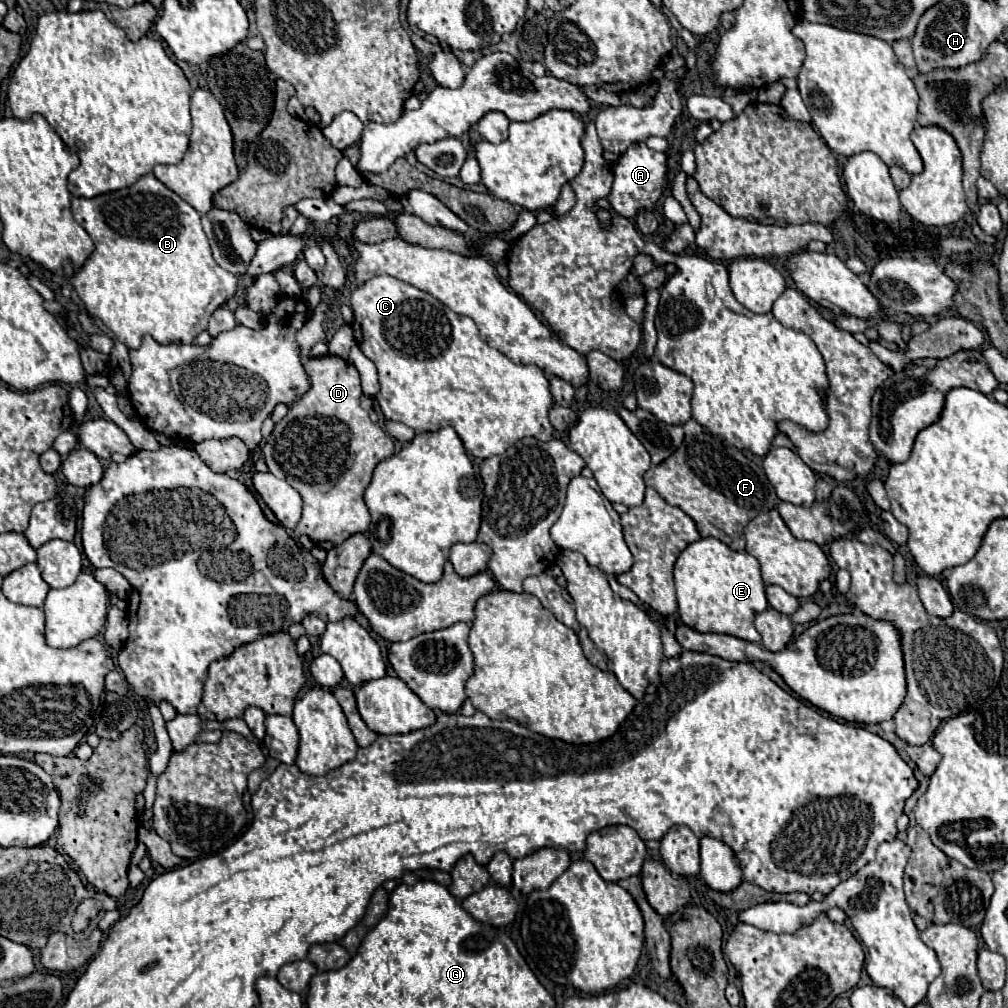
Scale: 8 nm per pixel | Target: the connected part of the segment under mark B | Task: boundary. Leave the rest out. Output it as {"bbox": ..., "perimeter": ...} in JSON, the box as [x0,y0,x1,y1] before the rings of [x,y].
{"bbox":[71,173,237,349],"perimeter":[[[153,173],[143,175],[131,187],[97,195],[93,199],[73,197],[71,211],[75,221],[95,243],[93,253],[71,275],[73,289],[87,313],[93,319],[101,319],[115,339],[129,349],[139,349],[143,335],[151,335],[159,343],[193,343],[195,337],[207,329],[211,313],[235,295],[237,277],[223,271],[211,257],[211,247],[201,227],[199,213],[157,181]]]}

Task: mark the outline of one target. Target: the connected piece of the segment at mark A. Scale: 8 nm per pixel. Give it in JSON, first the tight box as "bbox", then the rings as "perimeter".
{"bbox":[609,143,667,217],"perimeter":[[[633,143],[627,151],[613,163],[613,187],[609,193],[609,203],[613,211],[621,217],[635,217],[639,211],[651,211],[659,197],[663,195],[665,177],[667,177],[667,157],[665,153],[657,153],[649,149],[645,143]]]}

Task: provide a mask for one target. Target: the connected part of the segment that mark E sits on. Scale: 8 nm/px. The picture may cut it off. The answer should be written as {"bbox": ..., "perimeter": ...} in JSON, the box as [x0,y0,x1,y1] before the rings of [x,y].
{"bbox":[675,539,767,643],"perimeter":[[[701,539],[691,543],[675,561],[675,589],[679,603],[679,621],[699,633],[733,635],[743,641],[759,643],[761,635],[753,627],[757,613],[767,609],[765,583],[759,561],[745,553],[733,551],[719,539]]]}

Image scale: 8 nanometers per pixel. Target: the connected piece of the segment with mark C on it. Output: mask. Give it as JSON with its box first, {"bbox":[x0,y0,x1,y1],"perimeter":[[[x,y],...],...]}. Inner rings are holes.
{"bbox":[351,275,553,459],"perimeter":[[[379,275],[355,289],[351,307],[355,341],[363,355],[375,363],[379,373],[381,389],[377,405],[385,419],[405,423],[415,433],[453,427],[467,453],[477,459],[501,455],[523,437],[535,437],[539,441],[549,441],[553,437],[553,427],[547,419],[553,395],[545,373],[537,365],[513,363],[507,355],[489,347],[481,341],[473,319],[453,313],[433,295],[389,275]]]}

